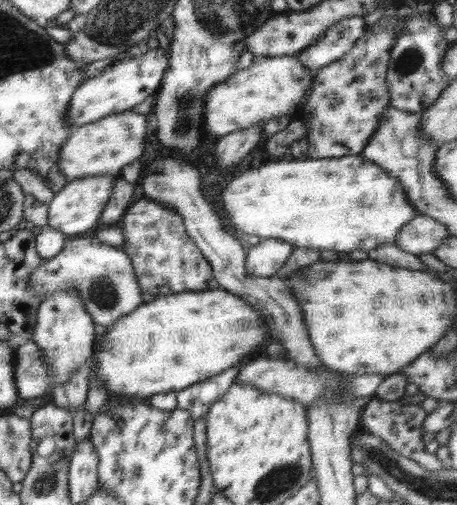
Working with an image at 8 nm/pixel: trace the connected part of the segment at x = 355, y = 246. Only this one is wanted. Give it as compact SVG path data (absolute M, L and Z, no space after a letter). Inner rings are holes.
M362 154L341 156L339 158L311 158L307 160L277 160L277 162L269 162L269 164L253 165L247 172L241 172L239 176L232 177L225 186L222 187L222 200L224 209L231 216L231 222L237 233L248 235L256 235L263 239L275 238L277 240L285 240L291 245L299 248L315 248L324 252L327 256L335 254L345 254L353 250L375 250L377 246L383 244L393 244L397 241L398 232L401 231L409 222L415 218L416 208L410 202L405 189L401 187L401 181L397 177L388 174L379 164L375 164L366 160Z

